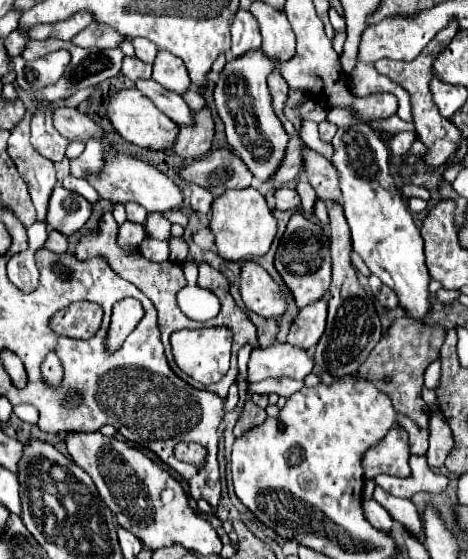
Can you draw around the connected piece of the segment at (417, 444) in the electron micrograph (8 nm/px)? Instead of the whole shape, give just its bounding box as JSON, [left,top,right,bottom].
[395,414,429,456]

